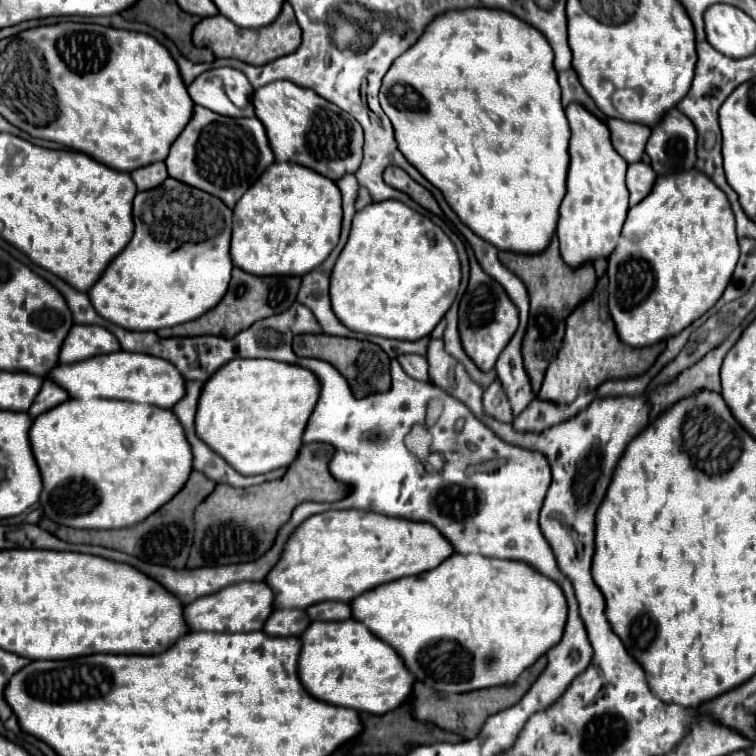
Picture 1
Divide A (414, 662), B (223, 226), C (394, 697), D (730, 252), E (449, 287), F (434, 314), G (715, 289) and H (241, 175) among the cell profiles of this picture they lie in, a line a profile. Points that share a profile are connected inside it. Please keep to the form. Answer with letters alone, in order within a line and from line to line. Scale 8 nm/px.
A
B
C
D G
E F
H

